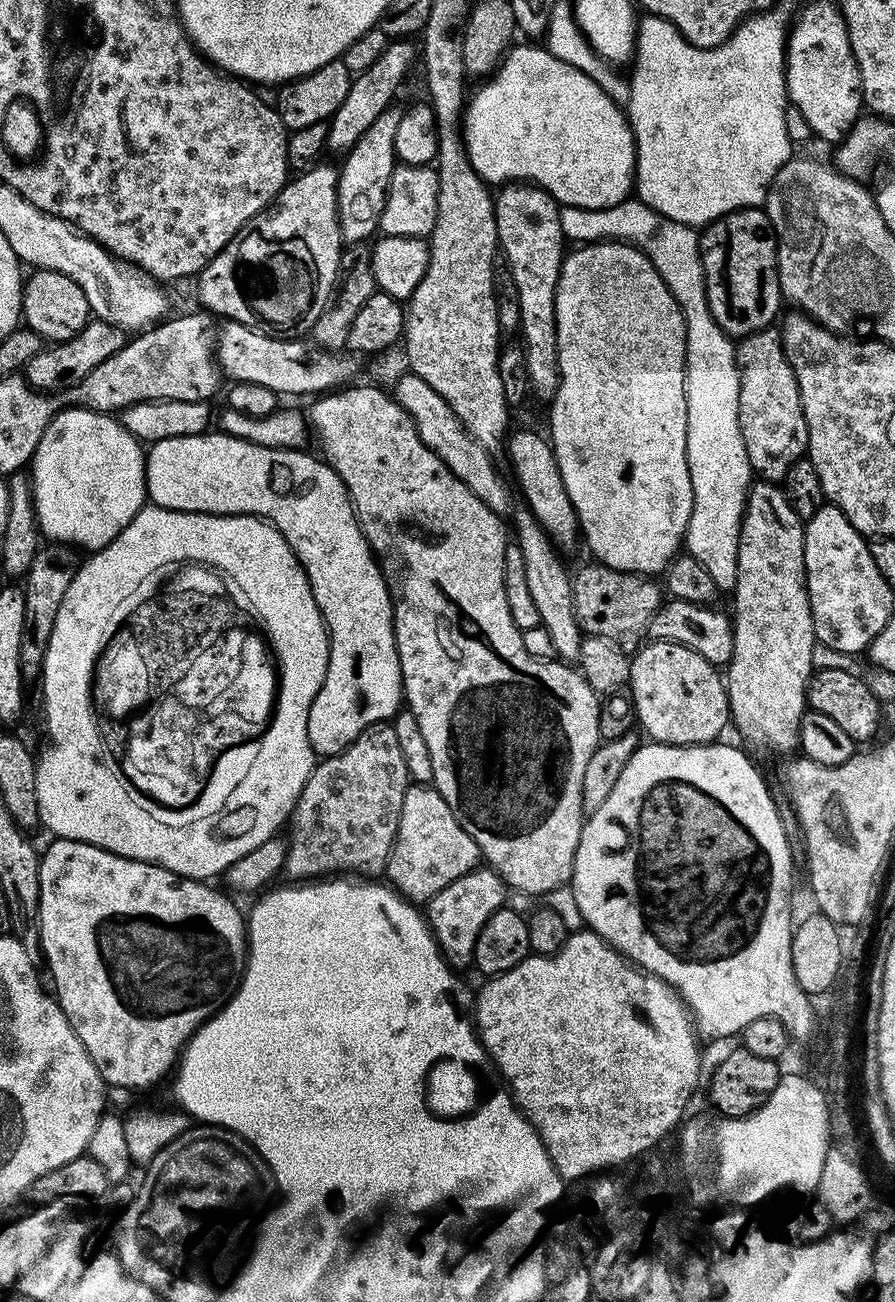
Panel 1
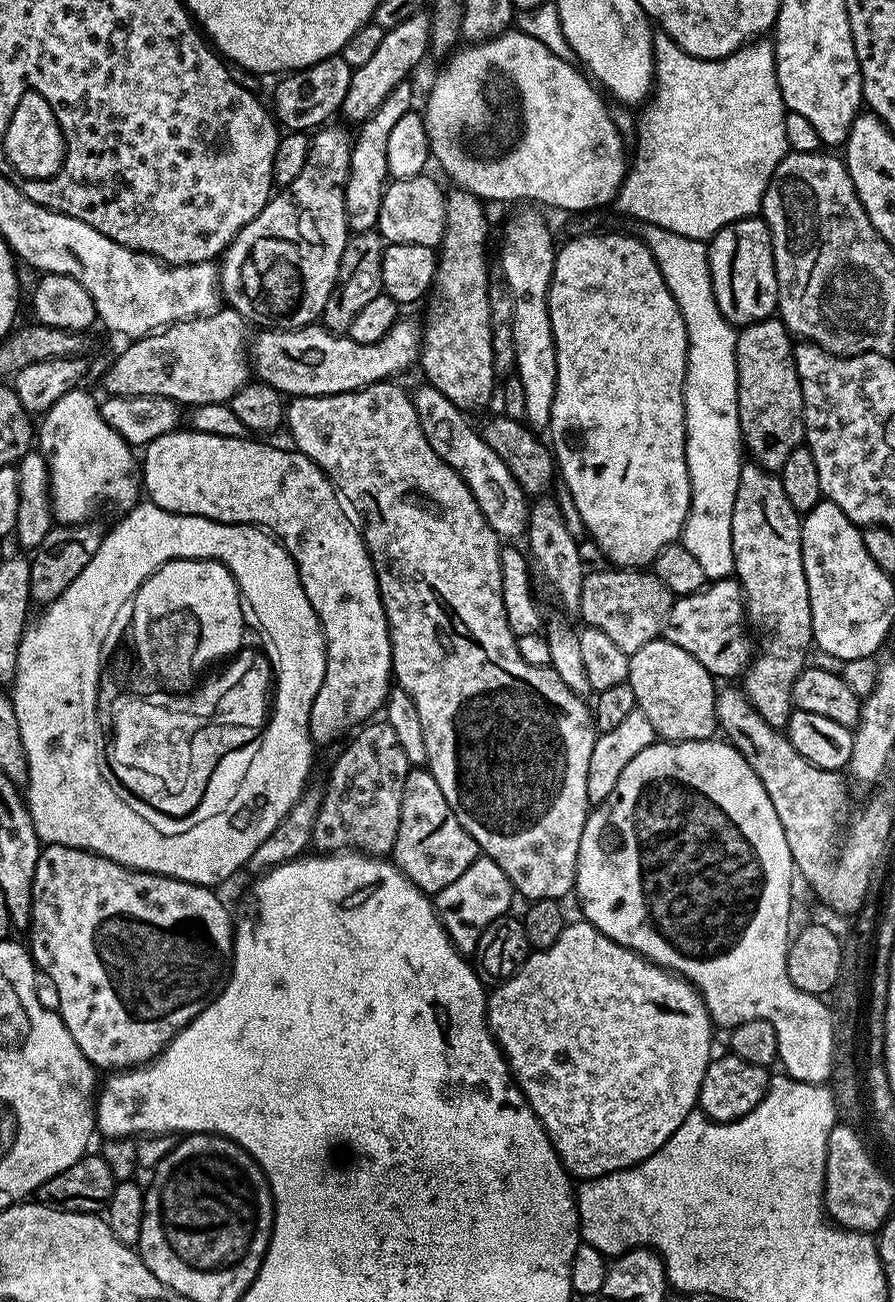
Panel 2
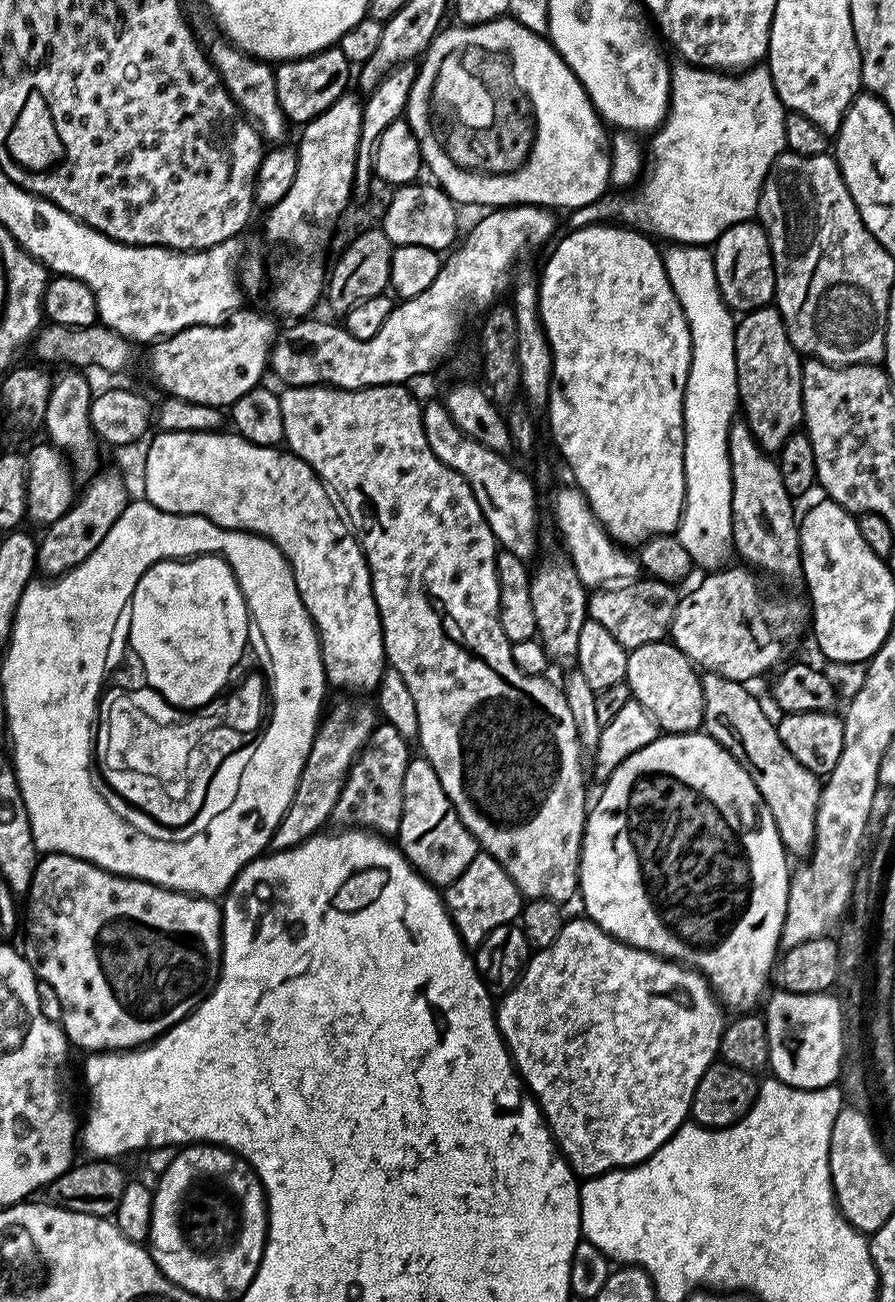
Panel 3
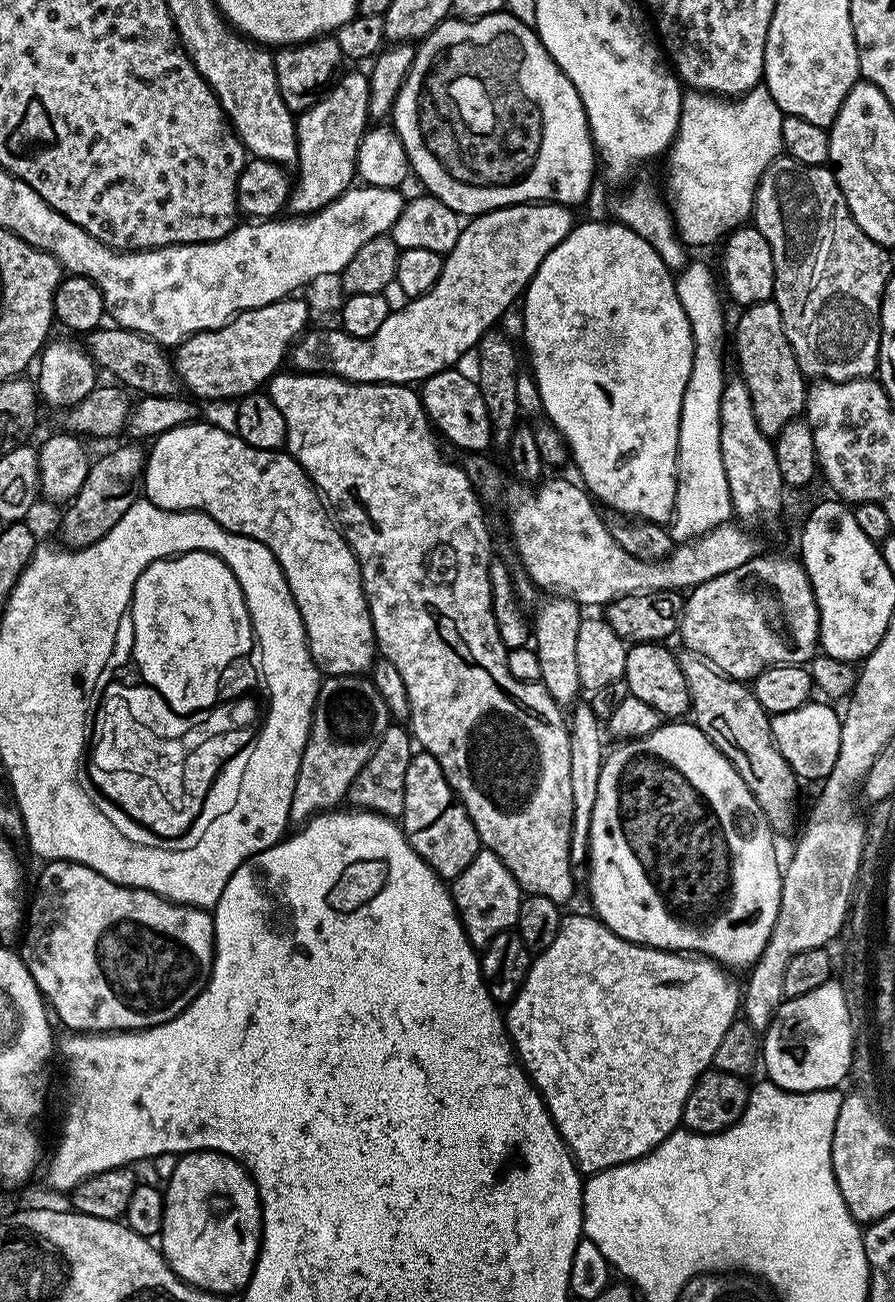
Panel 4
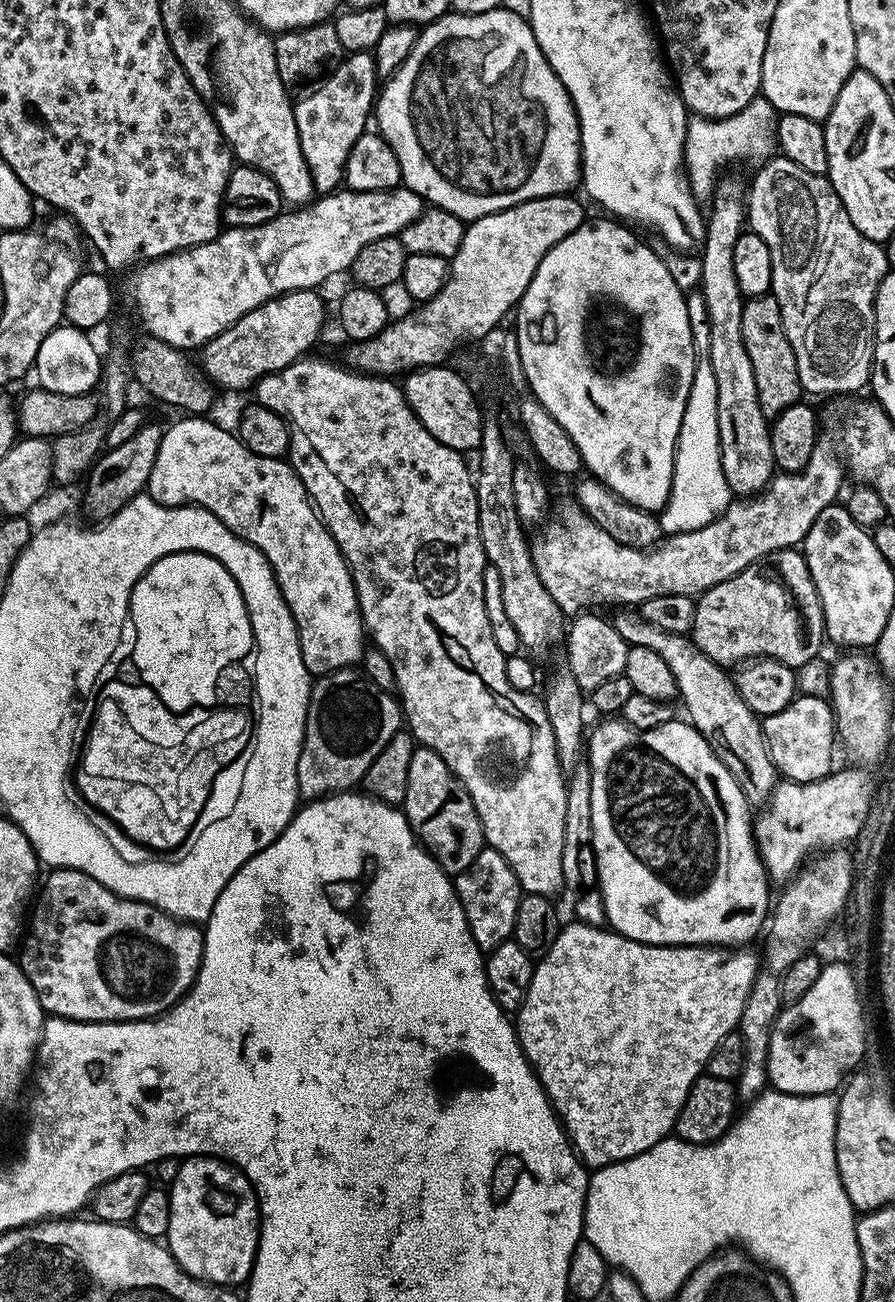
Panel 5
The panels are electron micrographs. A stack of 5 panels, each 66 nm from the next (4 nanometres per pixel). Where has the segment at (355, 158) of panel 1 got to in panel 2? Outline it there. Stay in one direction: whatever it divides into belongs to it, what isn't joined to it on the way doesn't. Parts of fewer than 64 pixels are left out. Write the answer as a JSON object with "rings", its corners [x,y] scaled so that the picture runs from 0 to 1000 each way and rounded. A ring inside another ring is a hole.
{"rings":[[[453,63],[440,66],[431,75],[431,78],[413,88],[413,91],[401,96],[393,108],[393,118],[391,118],[391,131],[389,139],[384,144],[384,157],[387,158],[387,167],[393,178],[413,178],[419,176],[422,171],[422,161],[427,158],[429,145],[435,141],[436,136],[431,127],[431,108],[436,107],[436,100],[440,100],[440,94],[449,91],[449,88],[461,85],[459,64]]]}

